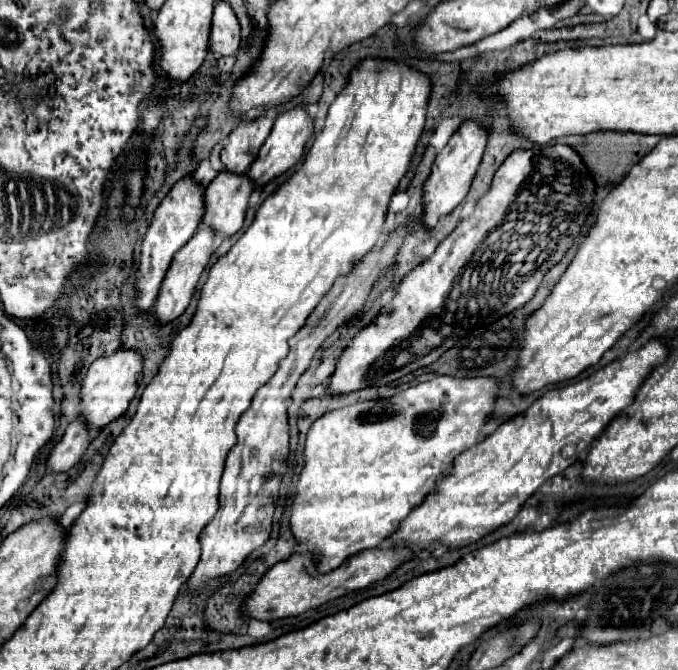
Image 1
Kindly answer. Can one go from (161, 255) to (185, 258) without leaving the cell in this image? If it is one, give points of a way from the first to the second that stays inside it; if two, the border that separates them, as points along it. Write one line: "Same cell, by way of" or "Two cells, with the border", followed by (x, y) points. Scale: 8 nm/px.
Two cells, with the border (151, 313), (160, 291), (162, 280), (164, 280), (164, 276), (166, 276), (166, 272), (176, 252), (188, 243), (188, 240), (194, 236), (200, 226)

